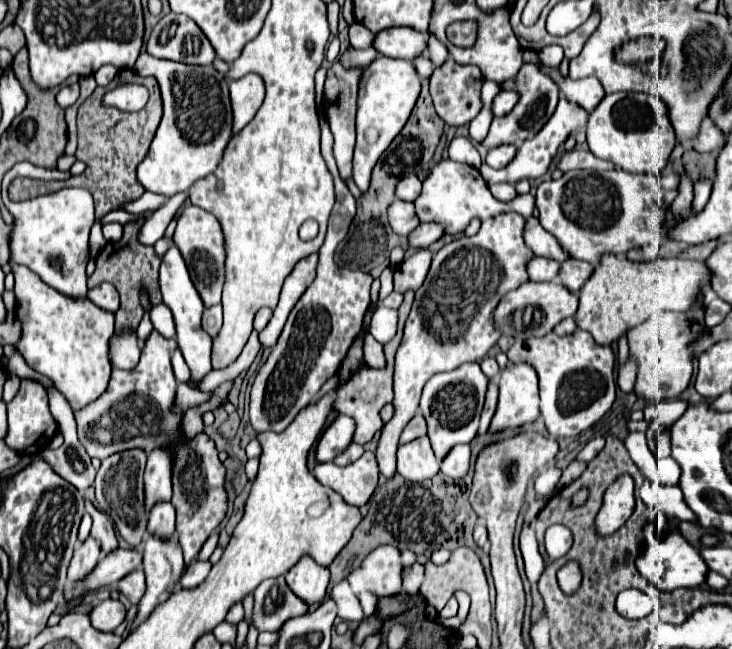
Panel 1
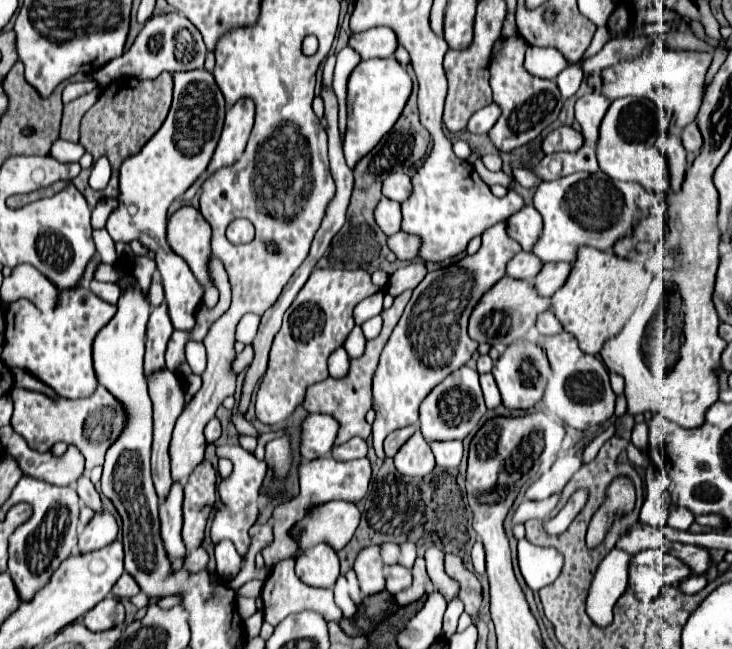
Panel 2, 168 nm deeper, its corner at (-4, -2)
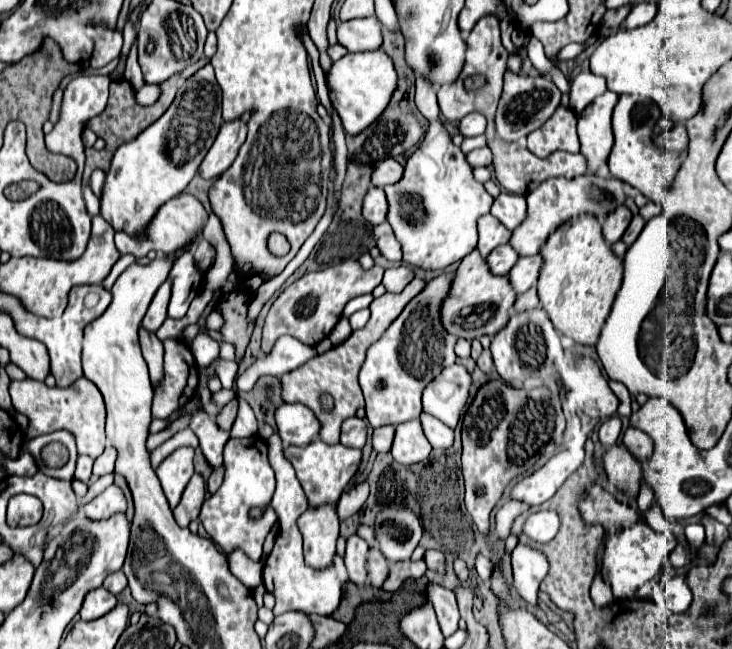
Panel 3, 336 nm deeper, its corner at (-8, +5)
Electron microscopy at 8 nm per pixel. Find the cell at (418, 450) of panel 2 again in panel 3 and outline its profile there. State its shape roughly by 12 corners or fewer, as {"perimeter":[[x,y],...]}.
{"perimeter":[[419,419],[397,425],[393,449],[403,465],[423,463],[433,447]]}

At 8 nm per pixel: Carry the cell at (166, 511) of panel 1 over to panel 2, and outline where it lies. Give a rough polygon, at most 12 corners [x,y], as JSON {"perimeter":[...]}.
{"perimeter":[[163,368],[147,378],[153,402],[153,484],[163,500],[173,480],[169,442],[183,388]]}

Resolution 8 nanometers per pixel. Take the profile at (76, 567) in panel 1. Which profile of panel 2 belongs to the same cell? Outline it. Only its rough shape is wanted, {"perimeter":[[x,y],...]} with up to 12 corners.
{"perimeter":[[107,508],[79,534],[79,552],[111,544],[119,526]]}

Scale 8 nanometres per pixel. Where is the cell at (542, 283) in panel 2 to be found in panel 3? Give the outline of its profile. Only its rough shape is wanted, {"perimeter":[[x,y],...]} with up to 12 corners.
{"perimeter":[[521,257],[509,273],[513,289],[535,287],[543,257]]}

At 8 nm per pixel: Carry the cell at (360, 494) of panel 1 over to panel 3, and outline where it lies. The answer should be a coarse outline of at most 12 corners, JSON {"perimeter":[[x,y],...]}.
{"perimeter":[[315,439],[285,447],[309,507],[337,501],[361,449]]}

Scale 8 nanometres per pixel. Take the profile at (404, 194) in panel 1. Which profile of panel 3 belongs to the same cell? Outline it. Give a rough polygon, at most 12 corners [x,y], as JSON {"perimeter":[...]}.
{"perimeter":[[385,159],[375,169],[375,187],[393,185],[403,177],[395,159]]}

